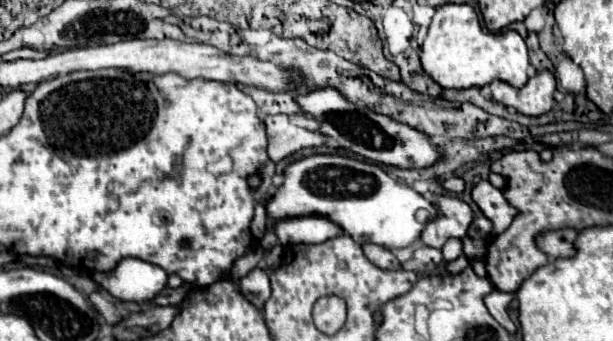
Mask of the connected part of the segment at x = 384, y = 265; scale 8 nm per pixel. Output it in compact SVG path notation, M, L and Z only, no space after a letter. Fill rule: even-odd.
M366 243L362 249L364 249L364 255L366 255L374 265L378 265L380 269L398 269L398 267L400 267L400 261L398 261L398 259L394 257L394 253L388 251L386 247Z

